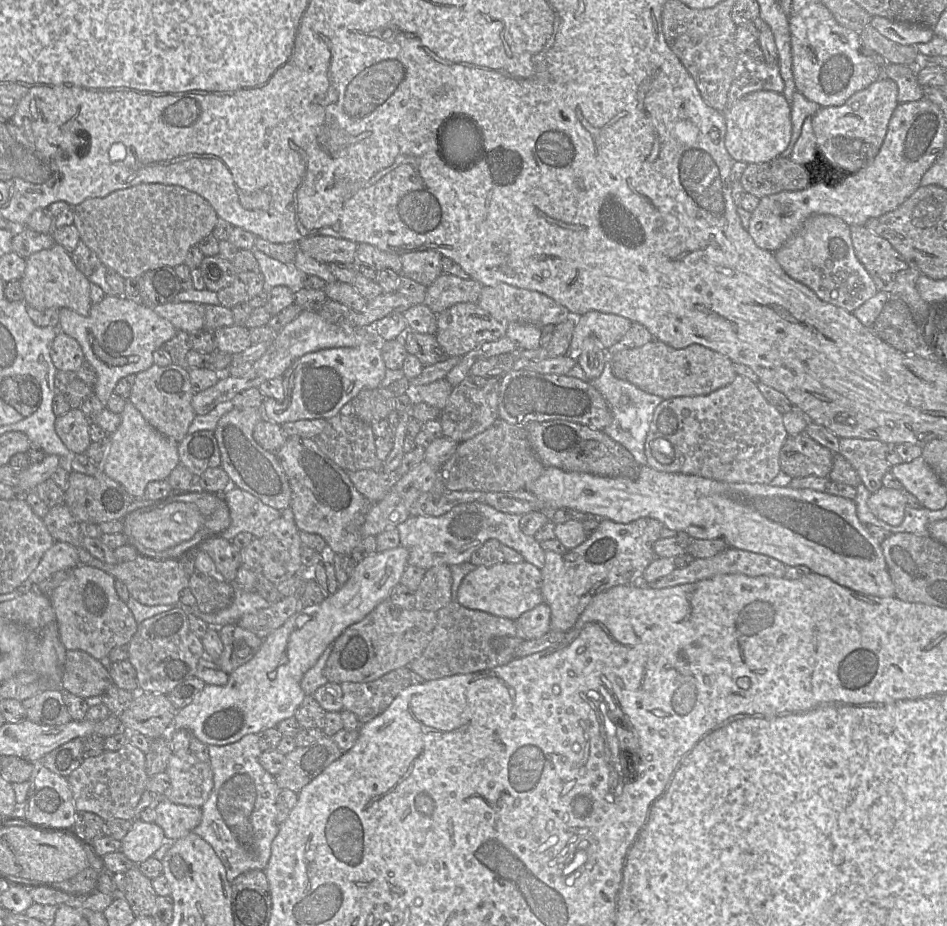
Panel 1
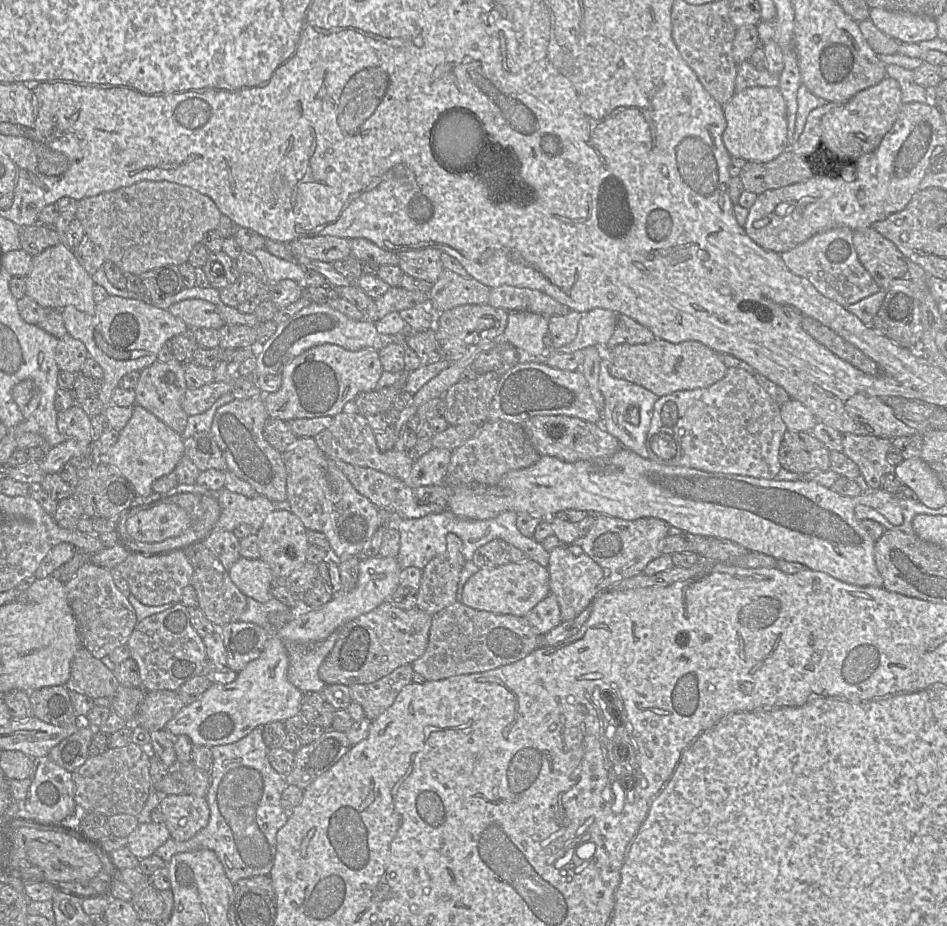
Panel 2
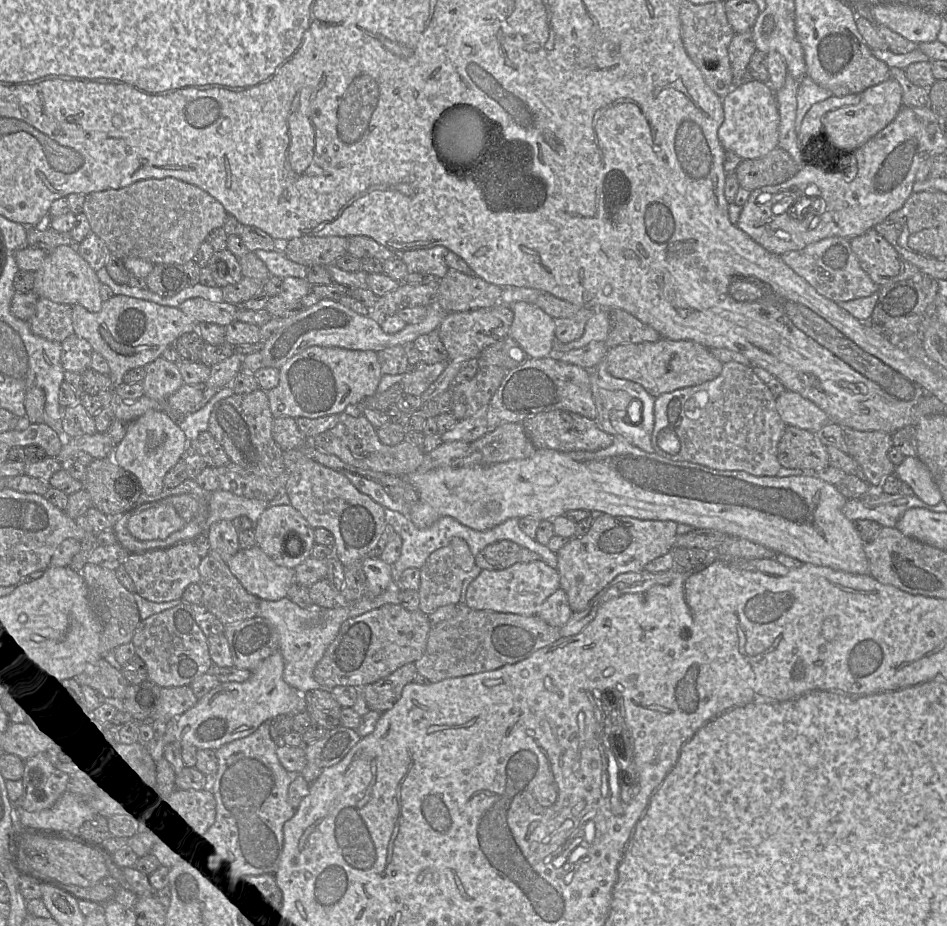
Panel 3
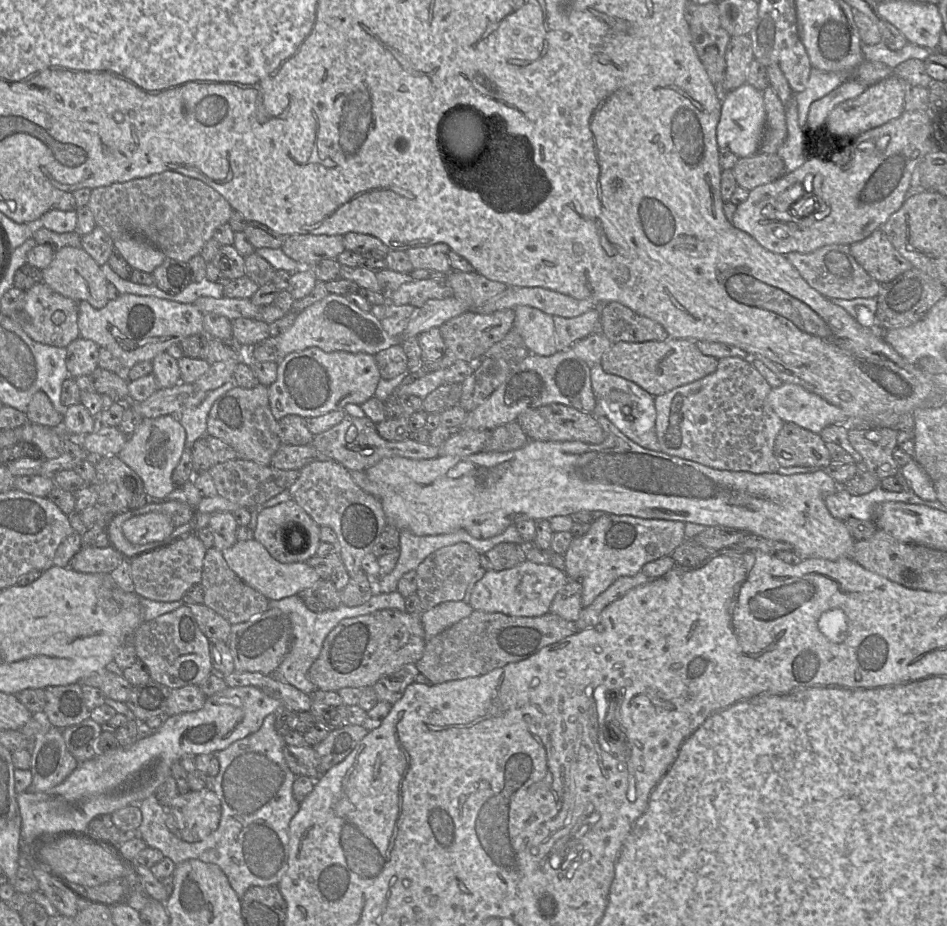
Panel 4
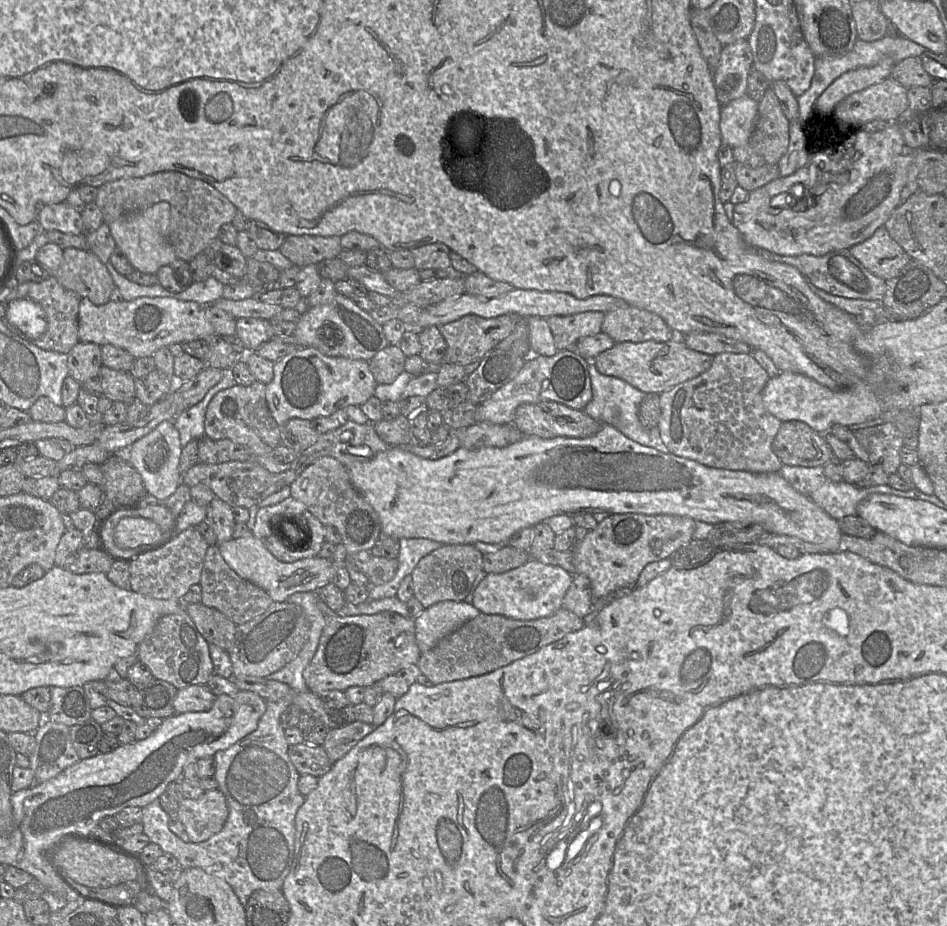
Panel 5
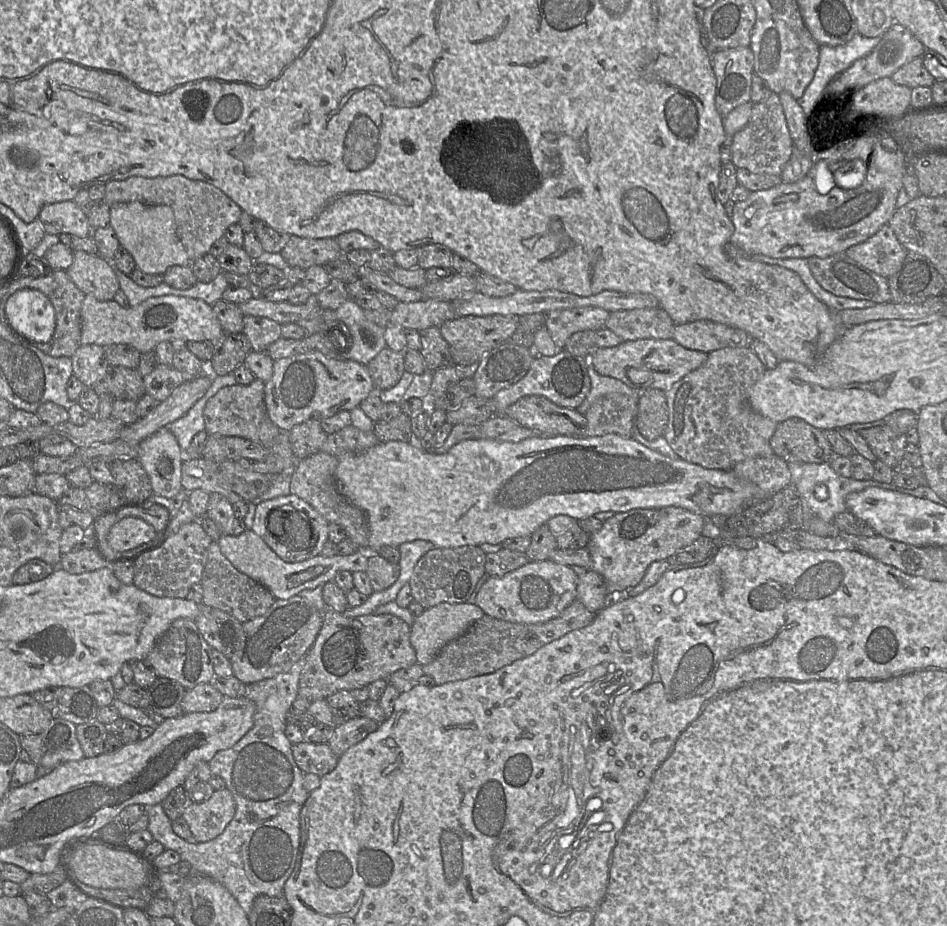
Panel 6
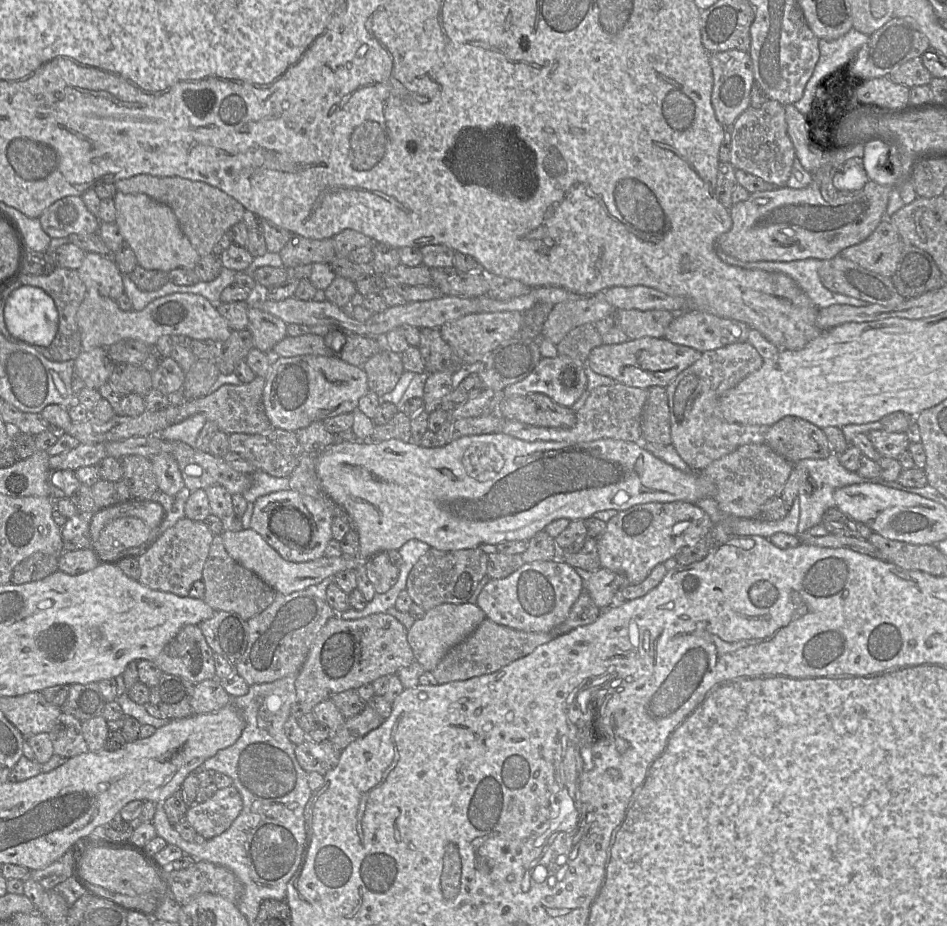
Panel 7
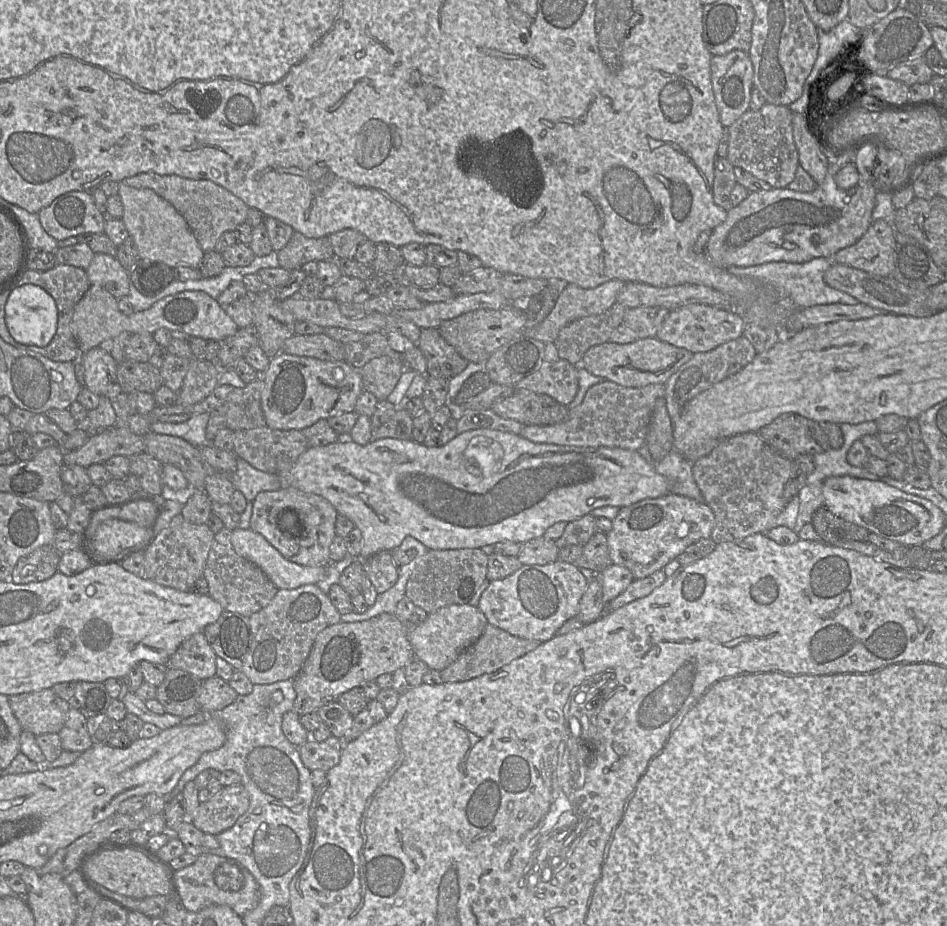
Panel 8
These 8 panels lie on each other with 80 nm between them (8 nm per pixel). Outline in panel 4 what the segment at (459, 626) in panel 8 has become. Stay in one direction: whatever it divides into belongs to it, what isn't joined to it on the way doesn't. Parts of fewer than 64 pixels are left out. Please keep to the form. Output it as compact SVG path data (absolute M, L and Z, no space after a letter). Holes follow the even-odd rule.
M463 600L443 602L423 611L420 618L425 632L425 641L469 616L473 611L473 608Z

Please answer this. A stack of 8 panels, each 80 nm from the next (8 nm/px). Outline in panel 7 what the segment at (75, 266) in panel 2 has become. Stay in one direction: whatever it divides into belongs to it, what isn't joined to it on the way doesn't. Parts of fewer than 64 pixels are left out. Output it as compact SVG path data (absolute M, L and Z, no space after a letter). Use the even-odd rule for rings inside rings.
M86 253L79 277L89 289L95 289L104 297L117 300L124 293L123 274L111 256Z

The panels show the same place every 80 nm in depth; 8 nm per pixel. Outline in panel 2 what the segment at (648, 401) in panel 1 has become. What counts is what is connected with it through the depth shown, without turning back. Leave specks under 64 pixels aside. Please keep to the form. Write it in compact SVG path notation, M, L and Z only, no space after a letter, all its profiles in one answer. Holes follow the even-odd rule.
M604 357L600 363L598 386L605 400L601 419L602 427L616 437L622 447L632 450L643 458L649 458L646 439L651 425L654 404L659 397L643 386L613 377L609 372L609 361ZM631 408L637 408L639 416L629 417L628 413Z

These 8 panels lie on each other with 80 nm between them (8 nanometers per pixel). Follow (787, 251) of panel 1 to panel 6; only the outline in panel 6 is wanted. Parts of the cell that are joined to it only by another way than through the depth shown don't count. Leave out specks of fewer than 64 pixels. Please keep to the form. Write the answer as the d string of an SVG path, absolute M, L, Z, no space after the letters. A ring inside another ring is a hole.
M840 252L827 258L807 258L810 271L817 283L826 291L839 296L856 300L870 300L876 304L891 302L889 278L880 276Z

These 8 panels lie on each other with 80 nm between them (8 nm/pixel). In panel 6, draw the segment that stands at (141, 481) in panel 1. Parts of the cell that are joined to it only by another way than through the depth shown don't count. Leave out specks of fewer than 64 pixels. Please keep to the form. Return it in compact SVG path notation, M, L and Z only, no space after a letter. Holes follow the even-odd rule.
M167 427L161 428L140 442L137 459L148 474L155 495L171 498L183 489L181 466L184 461L184 451Z

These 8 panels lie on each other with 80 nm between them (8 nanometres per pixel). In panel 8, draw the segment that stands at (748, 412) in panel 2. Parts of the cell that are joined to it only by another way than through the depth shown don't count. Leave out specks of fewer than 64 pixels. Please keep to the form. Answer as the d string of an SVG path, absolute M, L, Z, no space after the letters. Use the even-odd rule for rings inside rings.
M743 335L723 343L711 351L693 354L692 358L672 374L665 383L666 407L672 421L672 429L689 401L713 385L739 372L751 363L756 355L754 346Z

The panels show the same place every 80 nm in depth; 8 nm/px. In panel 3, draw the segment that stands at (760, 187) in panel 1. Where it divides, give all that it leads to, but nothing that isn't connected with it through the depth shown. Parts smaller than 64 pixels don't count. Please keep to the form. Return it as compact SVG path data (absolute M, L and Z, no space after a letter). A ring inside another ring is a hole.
M776 147L761 158L742 160L735 175L740 187L751 192L763 186L781 184L801 168L802 163L795 162L787 151Z

